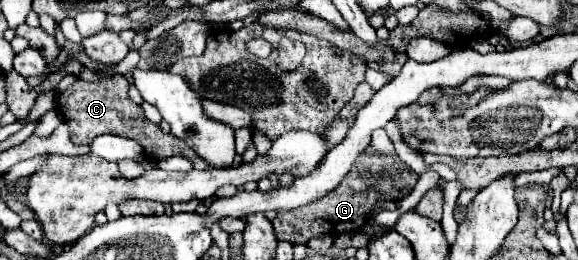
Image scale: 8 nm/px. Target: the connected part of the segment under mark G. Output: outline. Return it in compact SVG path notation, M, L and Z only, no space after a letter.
M361 156L363 162L355 162L351 168L351 174L339 184L339 190L333 190L321 198L319 202L313 202L311 206L301 206L299 210L283 210L283 214L277 214L273 220L273 228L277 234L277 240L287 238L291 244L307 244L313 236L335 235L357 231L361 224L369 218L371 206L377 200L393 200L407 196L415 182L417 174L405 168L405 164L389 158L389 156Z

